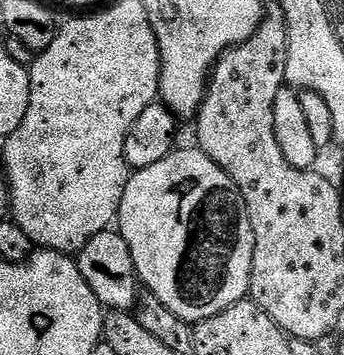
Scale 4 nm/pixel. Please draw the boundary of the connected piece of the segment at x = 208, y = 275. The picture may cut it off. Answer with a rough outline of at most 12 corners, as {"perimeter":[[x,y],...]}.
{"perimeter":[[203,151],[135,171],[117,230],[192,325],[244,302],[253,229]]}

